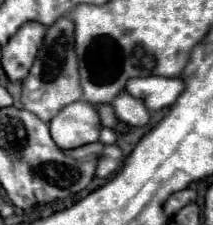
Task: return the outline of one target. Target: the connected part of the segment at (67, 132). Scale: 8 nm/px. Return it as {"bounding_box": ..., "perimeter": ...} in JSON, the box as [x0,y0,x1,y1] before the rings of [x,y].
{"bounding_box":[49,101,101,149],"perimeter":[[[75,101],[51,119],[49,131],[61,149],[75,149],[99,139],[101,121],[93,105],[87,101]]]}

